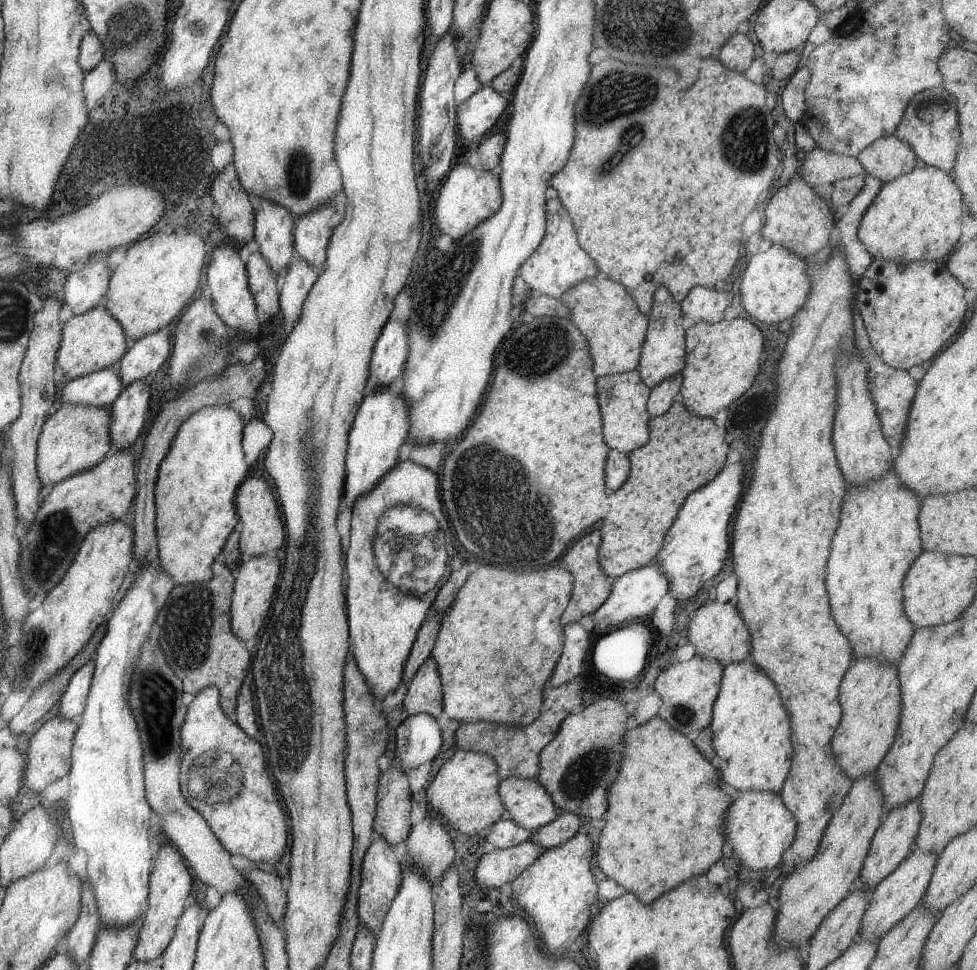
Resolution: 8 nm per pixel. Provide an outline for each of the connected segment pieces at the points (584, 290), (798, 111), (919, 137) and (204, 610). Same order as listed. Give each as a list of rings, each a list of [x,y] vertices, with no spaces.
[[[598,274],[571,286],[560,299],[530,293],[524,306],[532,316],[570,318],[586,337],[596,378],[637,368],[650,319],[639,311],[623,286],[606,275]]]
[[[808,65],[803,66],[790,77],[788,84],[782,92],[782,96],[780,96],[786,116],[795,124],[800,122],[807,109],[805,88],[809,83],[810,77],[810,67]]]
[[[943,86],[915,94],[908,103],[905,116],[893,134],[908,143],[915,155],[927,164],[951,175],[957,162],[960,133],[955,98]]]
[[[234,530],[228,538],[222,554],[213,562],[213,577],[205,583],[174,585],[166,604],[164,604],[164,628],[159,642],[165,659],[178,670],[178,678],[184,683],[184,691],[195,695],[209,686],[218,687],[221,693],[221,706],[225,713],[234,718],[237,698],[246,668],[250,664],[250,654],[246,652],[242,640],[233,633],[231,620],[232,584],[234,576],[230,569],[236,570],[244,559],[239,547],[240,533]]]

